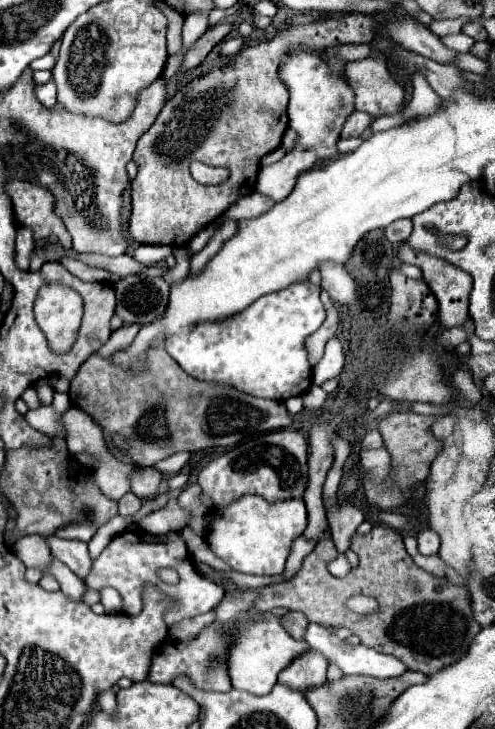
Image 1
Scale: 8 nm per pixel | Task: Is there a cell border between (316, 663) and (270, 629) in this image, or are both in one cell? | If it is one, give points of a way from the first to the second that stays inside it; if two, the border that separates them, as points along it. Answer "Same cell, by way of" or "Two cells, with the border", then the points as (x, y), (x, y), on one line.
Two cells, with the border (278, 683), (278, 675), (293, 660), (313, 650)

